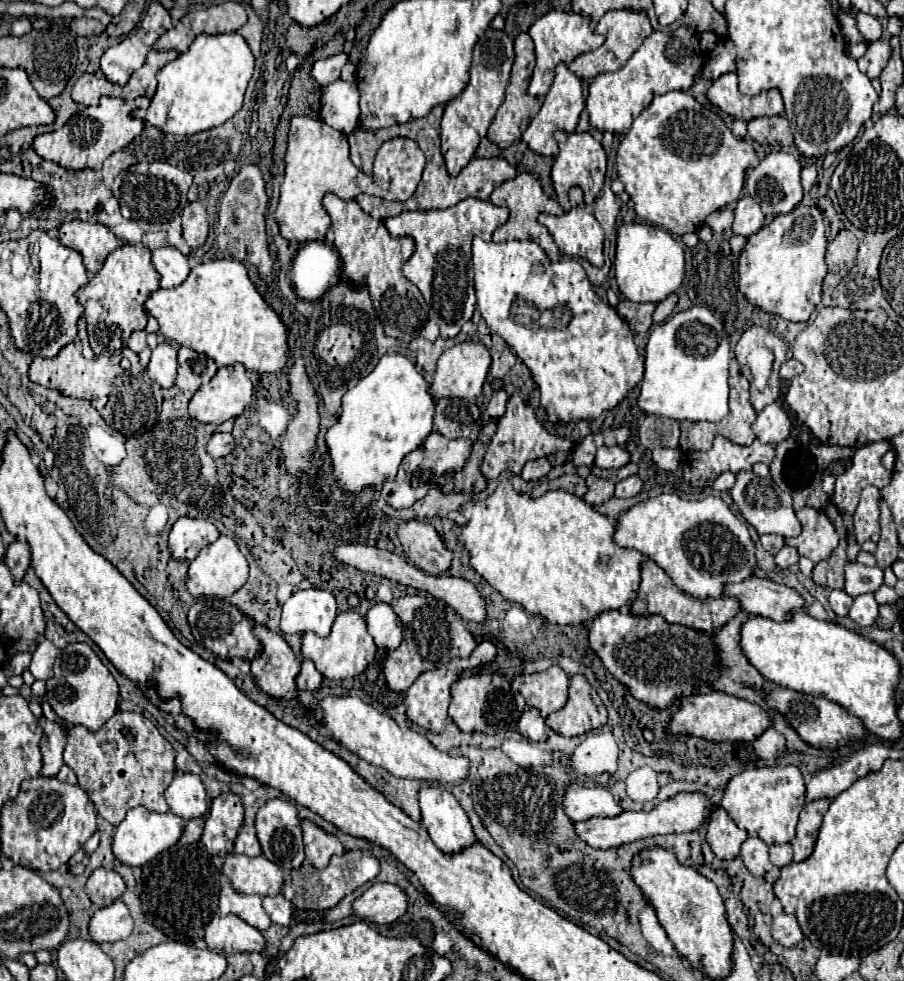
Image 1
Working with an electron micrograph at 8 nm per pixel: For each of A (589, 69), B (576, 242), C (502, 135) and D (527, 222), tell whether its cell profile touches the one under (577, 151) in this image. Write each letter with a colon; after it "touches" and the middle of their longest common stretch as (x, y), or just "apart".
A: apart
B: touches (584, 200)
C: apart
D: touches (560, 204)

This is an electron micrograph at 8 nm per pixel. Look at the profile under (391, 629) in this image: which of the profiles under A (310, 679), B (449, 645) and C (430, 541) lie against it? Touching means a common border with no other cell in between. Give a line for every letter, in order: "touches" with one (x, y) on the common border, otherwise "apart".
A: apart
B: touches (402, 628)
C: apart

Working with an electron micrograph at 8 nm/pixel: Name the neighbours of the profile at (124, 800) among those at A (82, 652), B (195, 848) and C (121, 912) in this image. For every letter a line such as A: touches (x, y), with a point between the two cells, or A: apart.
A: touches (88, 728)
B: apart
C: apart

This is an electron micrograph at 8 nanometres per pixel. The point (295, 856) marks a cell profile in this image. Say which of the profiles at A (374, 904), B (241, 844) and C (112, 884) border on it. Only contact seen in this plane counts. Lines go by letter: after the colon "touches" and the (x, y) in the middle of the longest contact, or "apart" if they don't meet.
A: apart
B: touches (259, 841)
C: apart

